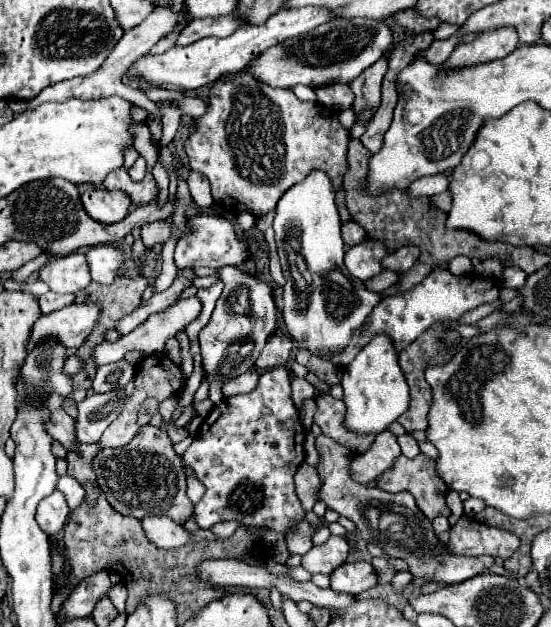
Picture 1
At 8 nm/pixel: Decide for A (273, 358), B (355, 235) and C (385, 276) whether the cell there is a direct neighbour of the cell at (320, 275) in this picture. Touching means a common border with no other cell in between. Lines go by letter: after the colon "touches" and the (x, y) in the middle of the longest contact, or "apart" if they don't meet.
A: touches (290, 337)
B: touches (342, 237)
C: touches (369, 289)

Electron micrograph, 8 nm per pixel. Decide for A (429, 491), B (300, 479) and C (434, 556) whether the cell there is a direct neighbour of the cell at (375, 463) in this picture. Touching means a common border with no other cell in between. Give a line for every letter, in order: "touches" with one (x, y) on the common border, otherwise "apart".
A: touches (389, 468)
B: apart
C: touches (353, 475)

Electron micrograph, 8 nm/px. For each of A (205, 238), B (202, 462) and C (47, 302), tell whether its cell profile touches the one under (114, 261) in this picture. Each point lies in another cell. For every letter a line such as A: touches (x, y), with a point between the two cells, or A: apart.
A: apart
B: apart
C: apart

